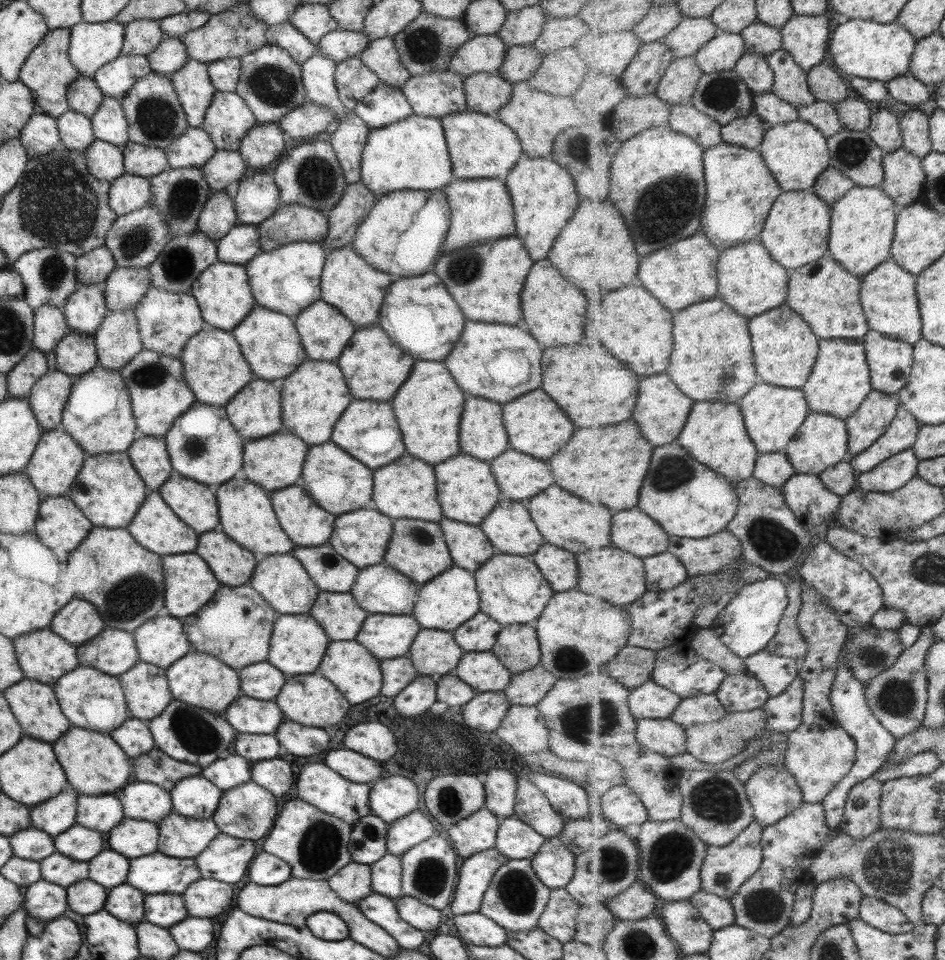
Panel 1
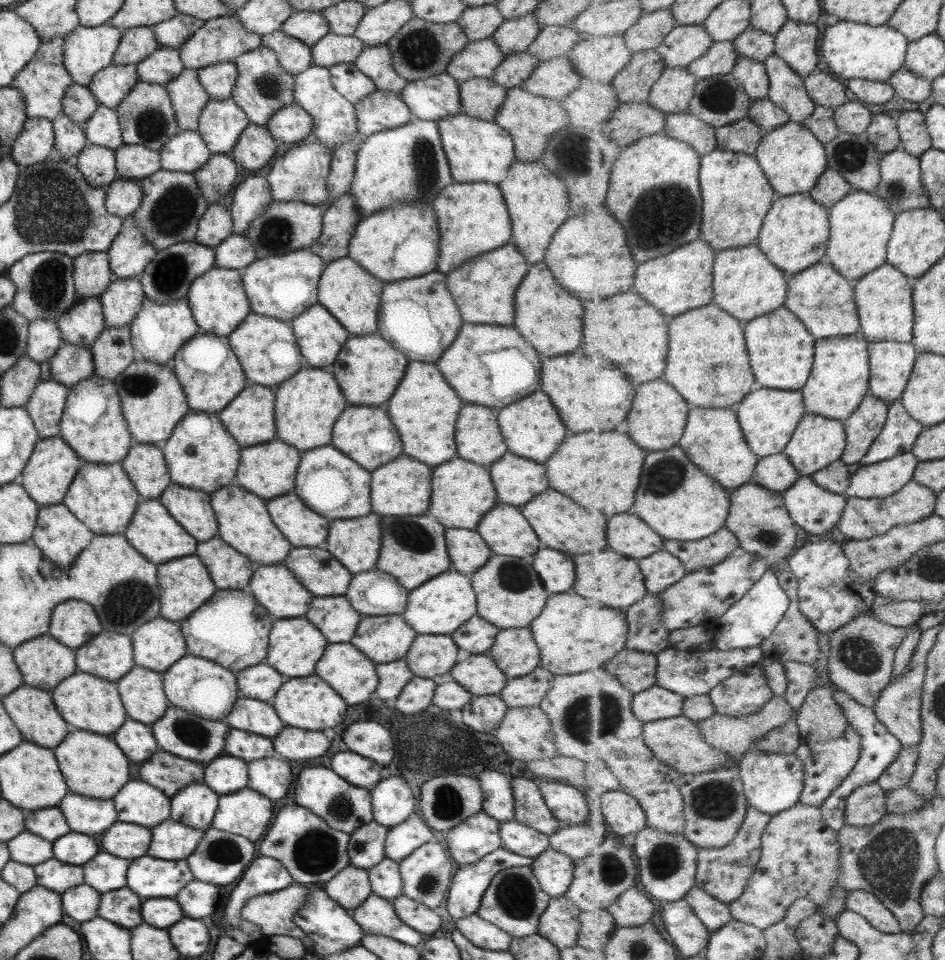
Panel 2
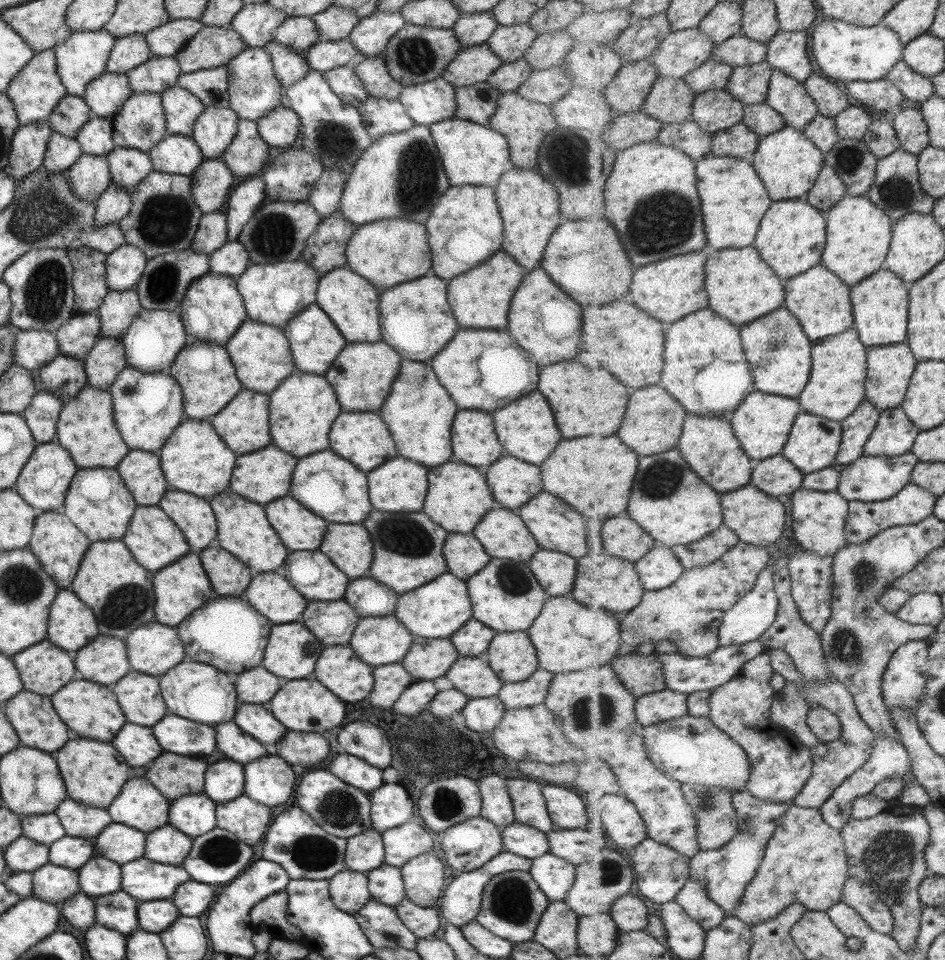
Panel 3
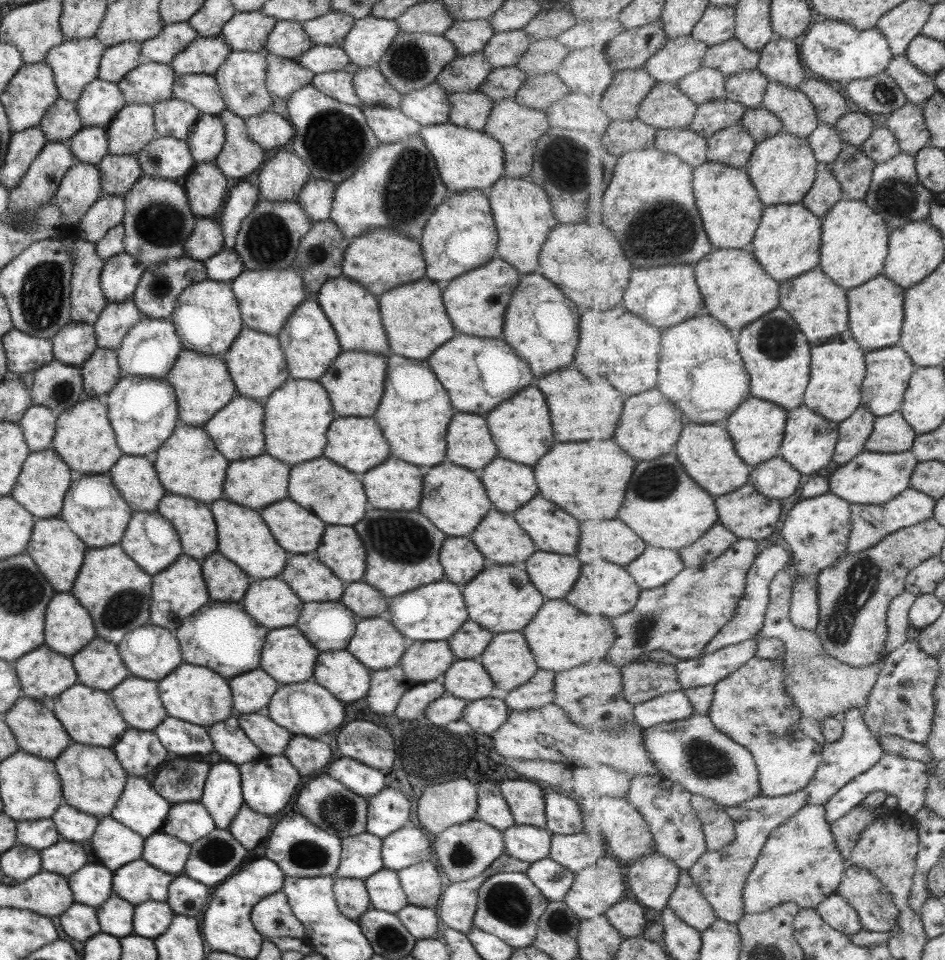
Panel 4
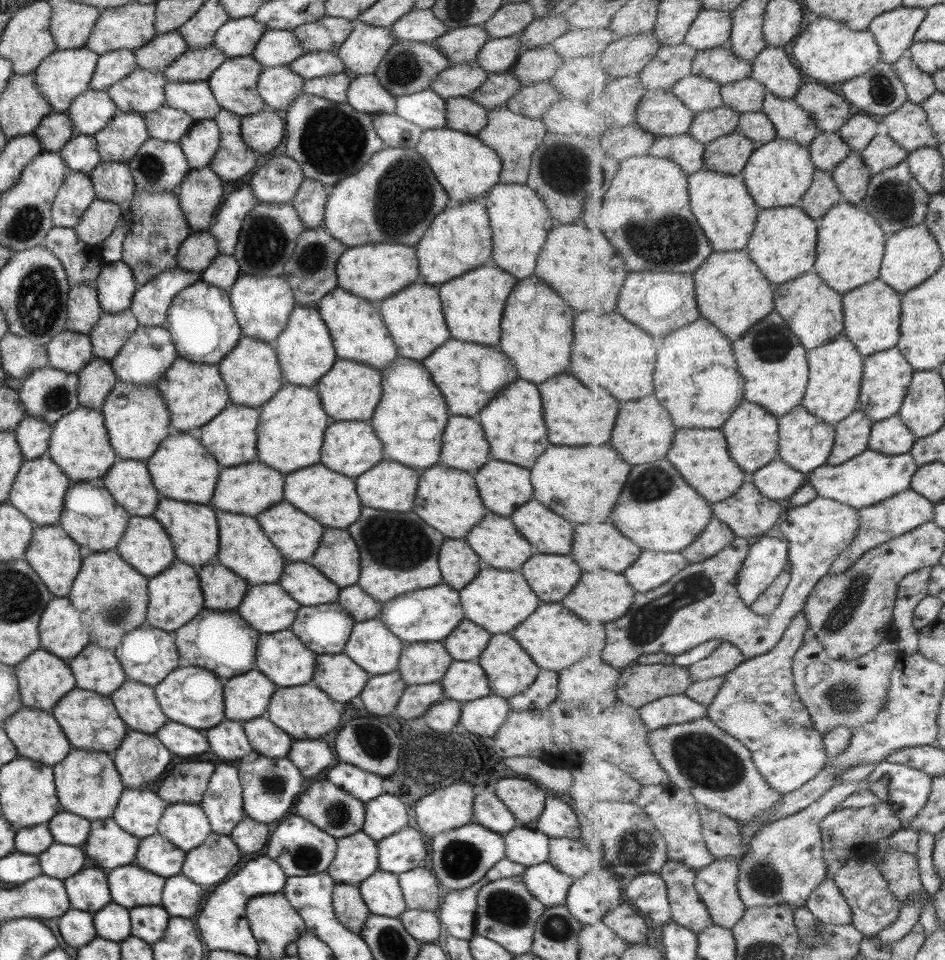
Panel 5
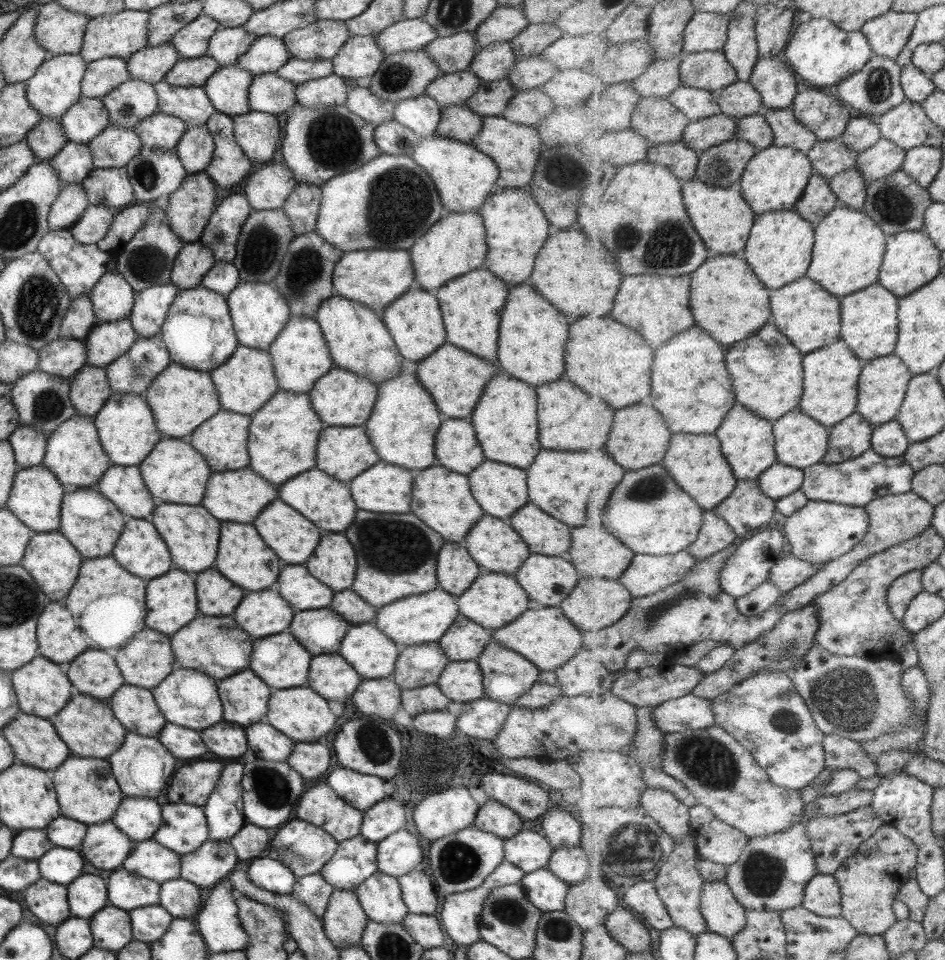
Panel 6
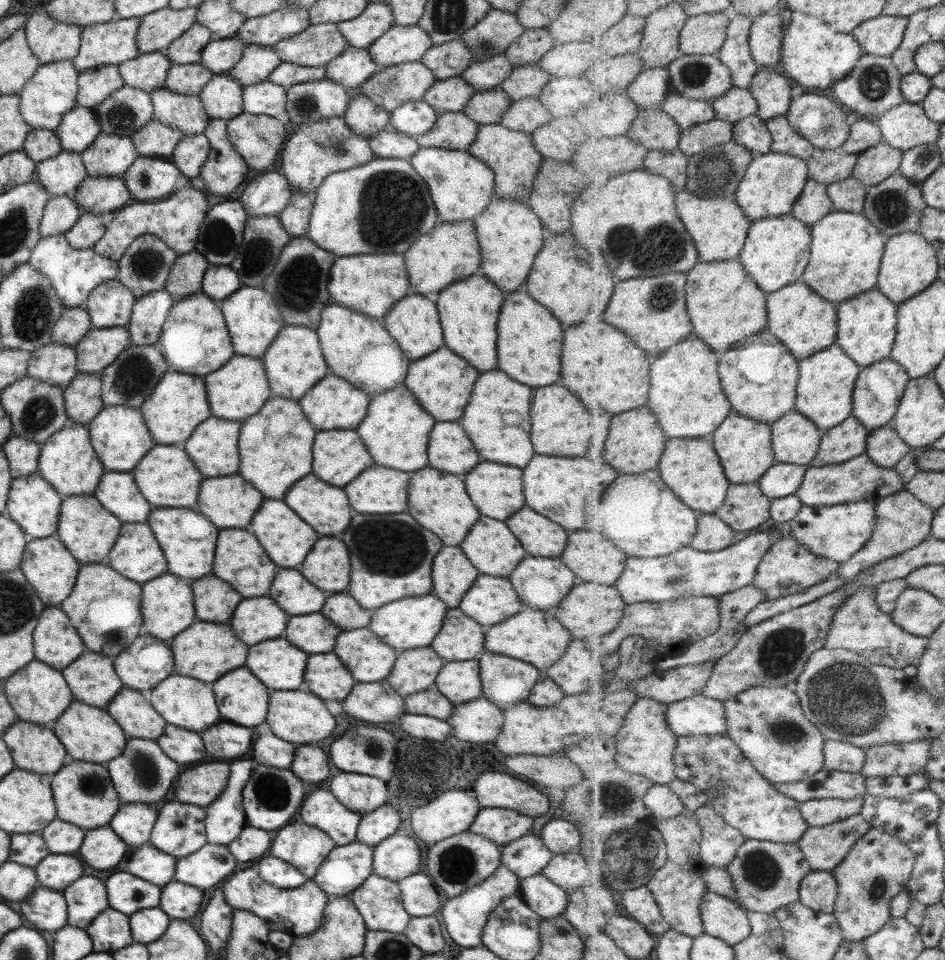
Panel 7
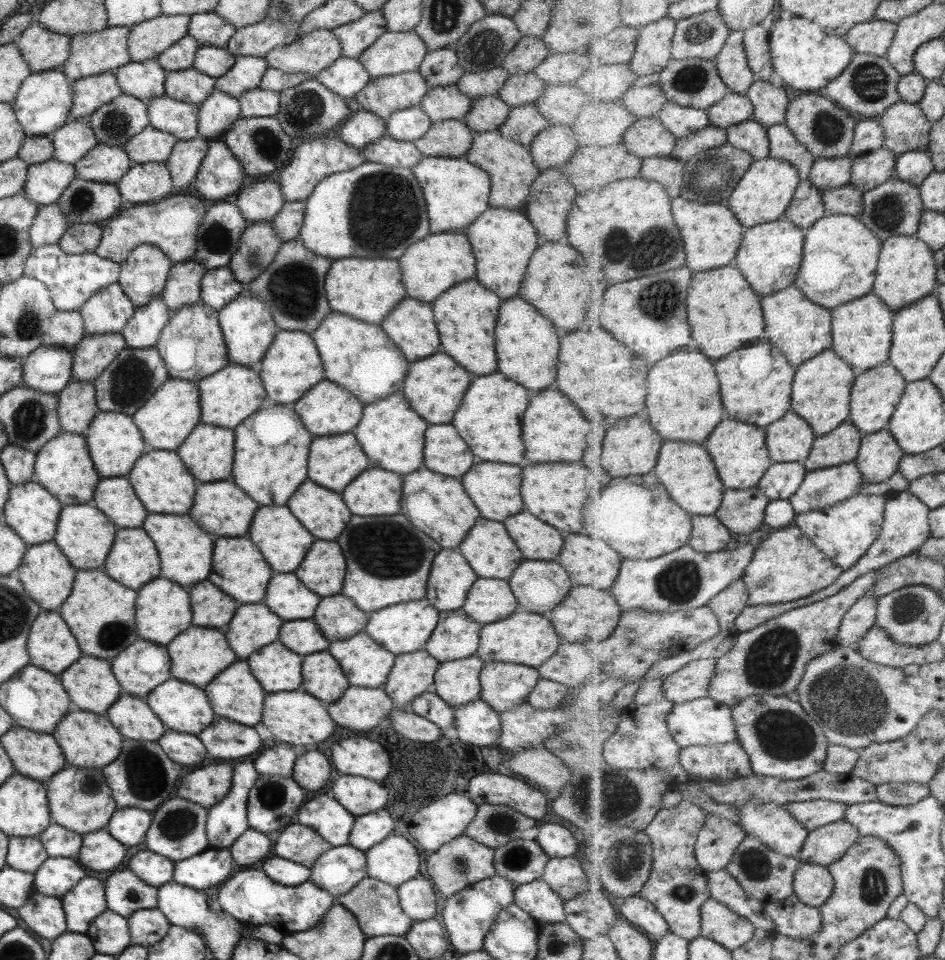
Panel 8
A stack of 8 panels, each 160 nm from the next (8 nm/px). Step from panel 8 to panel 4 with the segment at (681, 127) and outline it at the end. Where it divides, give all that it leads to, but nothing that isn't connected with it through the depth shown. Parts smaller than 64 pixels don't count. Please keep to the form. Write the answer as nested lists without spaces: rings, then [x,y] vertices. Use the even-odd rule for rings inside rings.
[[[701,67],[688,74],[677,86],[697,105],[726,96],[727,75],[716,68]]]

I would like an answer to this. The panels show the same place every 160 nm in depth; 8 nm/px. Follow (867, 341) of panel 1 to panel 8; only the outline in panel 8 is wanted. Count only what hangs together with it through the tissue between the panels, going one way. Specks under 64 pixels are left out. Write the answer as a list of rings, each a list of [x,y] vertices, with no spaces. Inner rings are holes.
[[[891,362],[877,366],[867,371],[859,371],[852,389],[852,415],[849,421],[857,425],[863,434],[879,432],[886,429],[892,419],[898,404],[905,395],[908,380],[895,368]]]

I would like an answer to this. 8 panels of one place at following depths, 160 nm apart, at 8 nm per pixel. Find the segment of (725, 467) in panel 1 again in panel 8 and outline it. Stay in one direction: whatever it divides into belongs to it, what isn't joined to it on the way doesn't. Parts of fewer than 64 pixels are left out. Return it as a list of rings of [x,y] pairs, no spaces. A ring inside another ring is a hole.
[[[683,440],[665,441],[653,472],[668,488],[672,499],[692,515],[714,515],[723,504],[726,491],[724,481],[721,480],[720,472],[713,462],[712,453],[704,444],[693,444]]]

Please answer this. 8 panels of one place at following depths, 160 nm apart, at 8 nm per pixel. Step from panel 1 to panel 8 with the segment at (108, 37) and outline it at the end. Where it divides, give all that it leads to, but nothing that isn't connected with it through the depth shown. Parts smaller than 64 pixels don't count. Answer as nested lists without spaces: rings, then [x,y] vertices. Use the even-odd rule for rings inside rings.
[[[58,68],[33,73],[24,78],[16,92],[12,108],[15,121],[21,126],[25,137],[49,137],[65,125],[69,117],[71,104],[69,81],[65,78],[61,69]]]

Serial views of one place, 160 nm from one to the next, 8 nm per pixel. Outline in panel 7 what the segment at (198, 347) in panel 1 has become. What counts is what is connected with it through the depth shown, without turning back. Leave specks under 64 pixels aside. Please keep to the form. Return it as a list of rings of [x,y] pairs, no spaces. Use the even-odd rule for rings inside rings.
[[[169,370],[162,376],[161,381],[138,410],[152,441],[157,445],[182,444],[201,421],[211,416],[202,378]]]

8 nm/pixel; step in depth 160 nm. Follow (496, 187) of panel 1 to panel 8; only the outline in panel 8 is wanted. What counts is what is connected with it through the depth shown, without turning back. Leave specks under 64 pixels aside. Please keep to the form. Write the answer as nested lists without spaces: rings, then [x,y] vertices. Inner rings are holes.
[[[464,231],[429,234],[411,244],[397,259],[406,296],[432,303],[442,292],[475,274],[475,259]]]

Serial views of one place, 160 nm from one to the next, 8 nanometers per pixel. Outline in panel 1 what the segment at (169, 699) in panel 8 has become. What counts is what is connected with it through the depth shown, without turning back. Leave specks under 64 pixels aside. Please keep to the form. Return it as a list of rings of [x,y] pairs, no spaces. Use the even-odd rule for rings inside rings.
[[[194,650],[169,665],[165,669],[165,678],[173,699],[213,714],[222,714],[229,704],[241,694],[236,671],[216,657]]]

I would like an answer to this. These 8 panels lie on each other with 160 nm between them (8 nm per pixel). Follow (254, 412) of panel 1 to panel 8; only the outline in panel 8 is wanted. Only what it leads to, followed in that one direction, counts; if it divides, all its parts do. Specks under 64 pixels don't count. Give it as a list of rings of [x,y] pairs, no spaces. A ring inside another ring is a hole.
[[[197,423],[176,450],[176,455],[197,482],[229,480],[234,432]]]

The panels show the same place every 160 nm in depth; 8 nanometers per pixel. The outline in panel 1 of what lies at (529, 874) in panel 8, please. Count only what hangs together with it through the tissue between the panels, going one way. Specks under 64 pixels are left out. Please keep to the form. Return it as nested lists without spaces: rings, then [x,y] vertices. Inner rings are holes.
[[[512,815],[499,819],[494,849],[508,859],[530,859],[545,839]]]

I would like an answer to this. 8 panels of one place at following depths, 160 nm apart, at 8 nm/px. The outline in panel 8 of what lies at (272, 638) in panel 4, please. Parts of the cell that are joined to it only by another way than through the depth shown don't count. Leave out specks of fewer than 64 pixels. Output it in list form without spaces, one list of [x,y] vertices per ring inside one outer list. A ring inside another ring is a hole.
[[[273,642],[251,653],[245,660],[250,673],[266,693],[291,692],[301,689],[301,655]]]

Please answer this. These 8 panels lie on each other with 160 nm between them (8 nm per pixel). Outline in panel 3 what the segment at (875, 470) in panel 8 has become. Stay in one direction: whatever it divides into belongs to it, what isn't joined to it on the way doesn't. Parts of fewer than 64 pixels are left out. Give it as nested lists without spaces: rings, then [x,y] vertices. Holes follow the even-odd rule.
[[[897,406],[884,410],[880,414],[880,419],[875,431],[869,437],[868,443],[865,445],[865,456],[901,456],[906,452],[911,453],[916,438],[920,434],[921,429],[910,418],[904,408]]]

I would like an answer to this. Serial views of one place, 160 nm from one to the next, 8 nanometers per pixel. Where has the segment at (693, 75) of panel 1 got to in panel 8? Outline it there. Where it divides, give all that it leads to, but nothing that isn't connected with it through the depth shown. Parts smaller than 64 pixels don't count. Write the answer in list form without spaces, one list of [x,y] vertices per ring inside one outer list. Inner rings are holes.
[[[658,117],[638,119],[624,134],[626,149],[641,158],[671,157],[677,145],[675,137]]]

